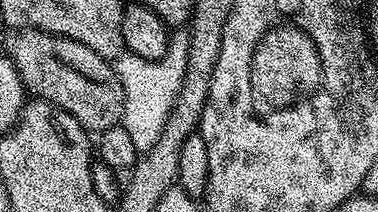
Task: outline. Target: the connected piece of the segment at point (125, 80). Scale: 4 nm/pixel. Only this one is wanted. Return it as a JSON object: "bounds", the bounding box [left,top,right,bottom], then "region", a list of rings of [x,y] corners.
{"bounds":[113,30,190,154],"region":[[[183,30],[176,32],[179,33],[171,36],[171,45],[160,60],[141,58],[124,51],[113,64],[117,78],[125,90],[125,110],[121,123],[125,130],[129,130],[129,138],[140,154],[148,152],[156,144],[157,138],[161,138],[161,130],[165,130],[169,110],[173,110],[173,102],[181,90],[185,68],[189,66],[190,35]]]}

